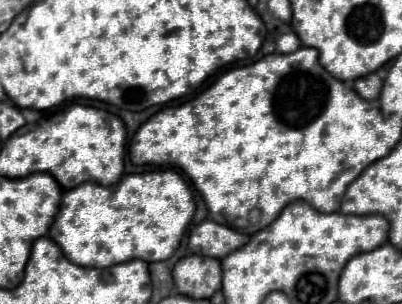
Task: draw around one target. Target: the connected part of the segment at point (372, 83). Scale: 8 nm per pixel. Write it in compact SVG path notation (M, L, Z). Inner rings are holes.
M368 74L362 76L354 82L354 88L360 96L364 96L364 100L376 100L380 96L380 88L382 88L382 80L378 74Z

